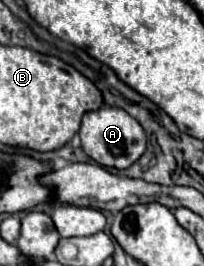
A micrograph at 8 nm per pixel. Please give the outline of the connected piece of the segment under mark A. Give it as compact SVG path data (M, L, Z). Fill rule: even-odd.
M103 105L97 111L85 113L79 135L81 135L83 151L93 161L97 161L99 165L105 165L105 167L115 167L115 169L125 169L125 167L133 165L145 151L145 143L147 143L143 127L127 111L109 107L109 105Z

